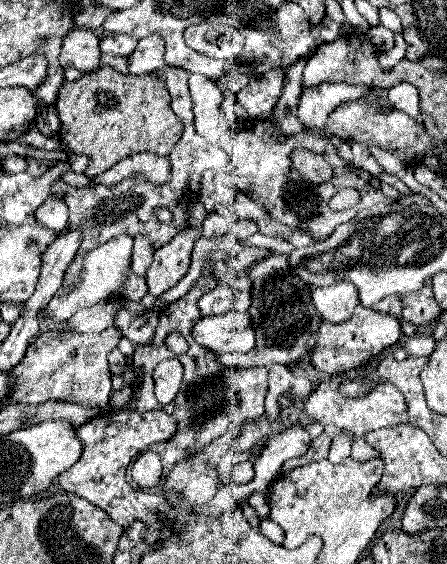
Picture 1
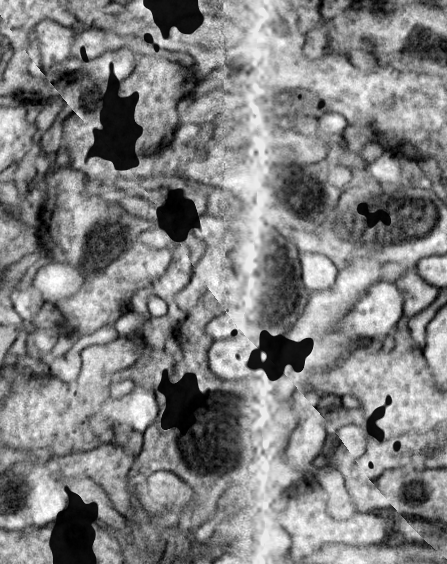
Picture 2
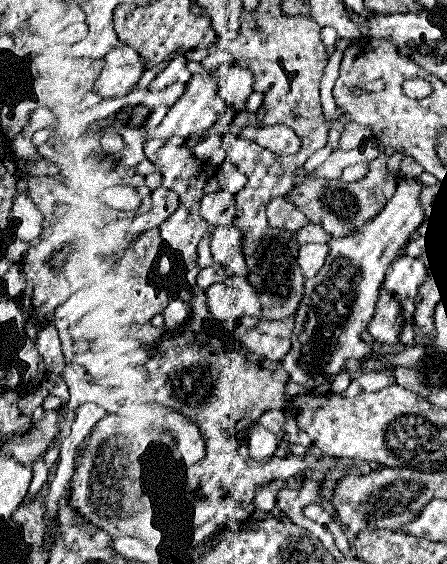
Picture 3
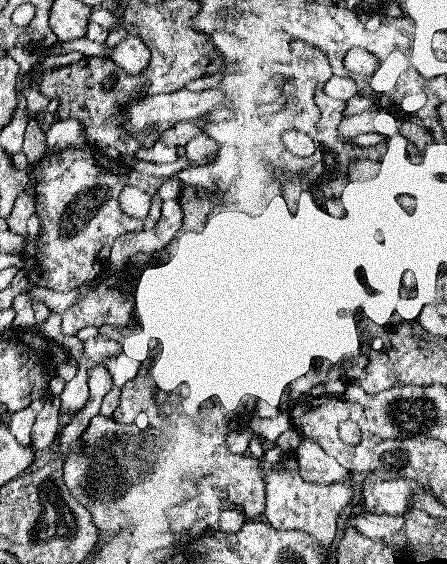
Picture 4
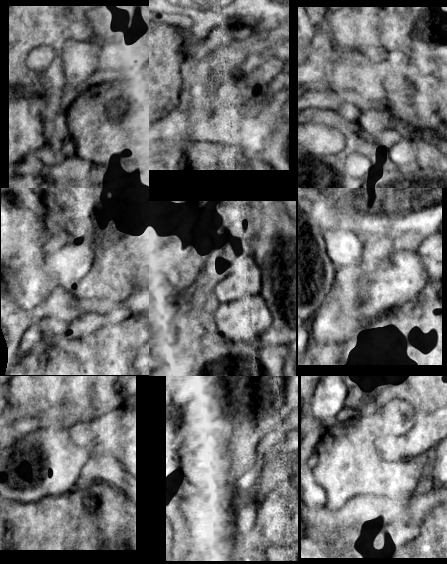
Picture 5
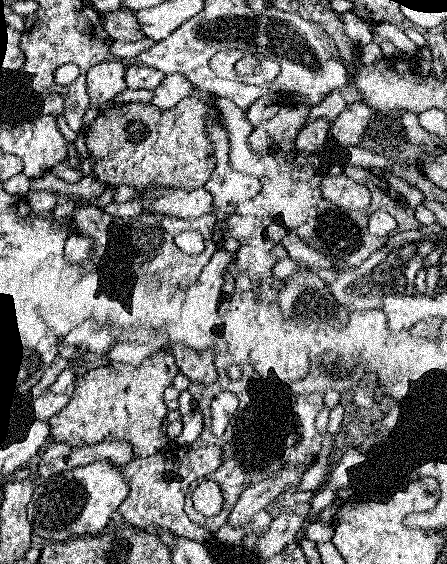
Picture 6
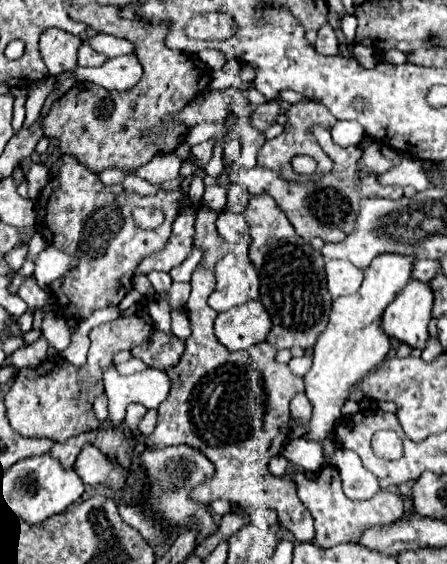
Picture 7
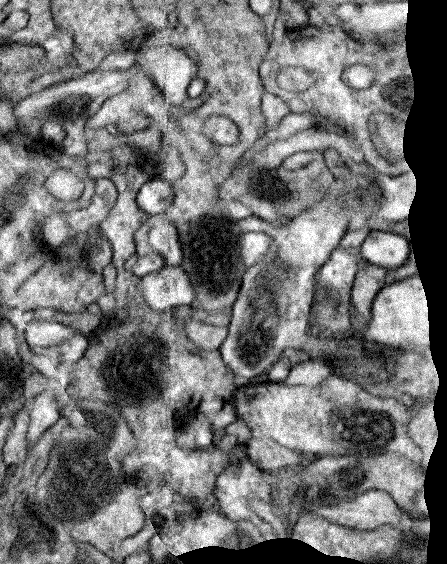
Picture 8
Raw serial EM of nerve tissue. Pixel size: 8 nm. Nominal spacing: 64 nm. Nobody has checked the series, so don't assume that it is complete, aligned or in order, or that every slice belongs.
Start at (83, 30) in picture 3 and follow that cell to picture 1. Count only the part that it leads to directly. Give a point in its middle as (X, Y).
(117, 45)

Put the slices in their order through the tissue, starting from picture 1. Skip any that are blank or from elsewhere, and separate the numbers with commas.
1, 6, 5, 2, 7, 4, 8, 3

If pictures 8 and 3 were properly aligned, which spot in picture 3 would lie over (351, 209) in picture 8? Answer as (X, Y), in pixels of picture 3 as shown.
(413, 219)

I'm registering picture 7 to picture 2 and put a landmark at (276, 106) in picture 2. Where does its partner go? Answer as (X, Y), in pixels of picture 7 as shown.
(294, 116)

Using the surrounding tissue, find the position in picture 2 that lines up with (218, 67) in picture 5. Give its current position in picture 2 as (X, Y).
(216, 109)

